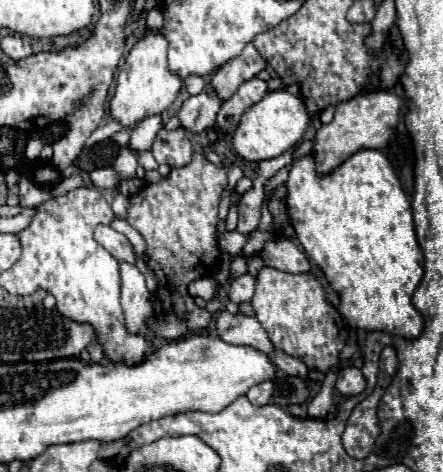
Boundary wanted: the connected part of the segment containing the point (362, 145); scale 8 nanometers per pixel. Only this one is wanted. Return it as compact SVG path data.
M392 91L360 93L348 101L338 103L332 123L322 125L320 131L316 133L316 143L314 143L316 171L320 175L326 175L360 149L384 149L398 127L404 105L406 101Z

